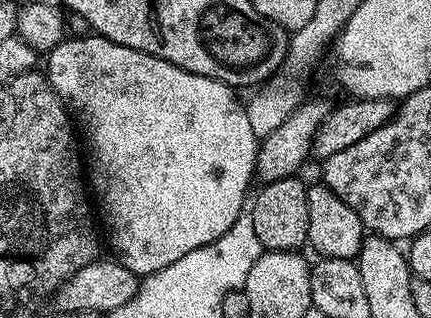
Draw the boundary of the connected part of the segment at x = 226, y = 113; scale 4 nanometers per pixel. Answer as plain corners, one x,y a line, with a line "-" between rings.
86,33
81,37
63,39
60,45
53,47
45,56
44,74
49,79
52,89
62,98
71,116
76,120
81,138
84,140
85,150
86,147
90,150
88,183
92,188
93,198
96,203
96,198
98,198
98,203
102,206
102,219
106,222
106,231
110,234
110,243
114,246
115,253
113,252
113,254
116,256
117,262
124,264
133,275
139,277
151,275
172,265
172,261
180,261
180,257
184,257
184,253
192,253
192,249
200,249
204,245
214,243
220,237
224,237
224,233
228,233
228,229
232,229
235,221
244,214
244,208
248,203
246,190
249,189
250,182
253,184
256,179
254,166
258,156
260,136
252,133
252,125
248,121
248,113
243,100
238,100
234,96
237,95
235,88
216,81
212,77
204,77
180,69
160,57
152,57
148,53
128,49
124,45
116,45
110,39
97,33

